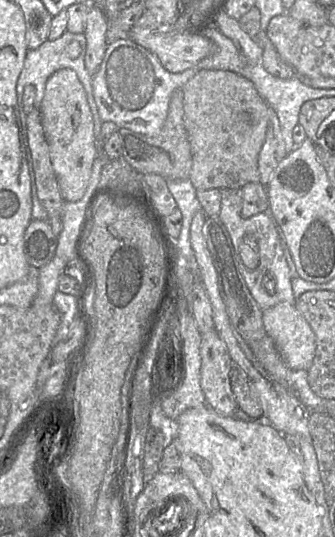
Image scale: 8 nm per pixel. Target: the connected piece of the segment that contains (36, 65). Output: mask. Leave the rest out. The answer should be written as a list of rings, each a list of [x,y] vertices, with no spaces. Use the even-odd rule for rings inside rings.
[[[69,31],[64,32],[56,40],[50,41],[47,40],[41,44],[38,48],[33,50],[28,50],[24,65],[17,80],[16,93],[19,107],[21,109],[21,120],[26,123],[26,118],[28,113],[33,110],[40,109],[41,102],[44,96],[45,86],[48,78],[59,69],[72,69],[78,76],[81,84],[84,87],[86,92],[87,101],[92,112],[93,116],[93,133],[94,133],[94,142],[96,146],[97,156],[99,158],[99,153],[102,153],[103,144],[106,139],[101,136],[101,126],[103,121],[101,120],[98,109],[93,96],[92,88],[92,75],[88,72],[85,67],[85,52],[86,52],[86,38],[83,33],[71,33]],[[71,41],[78,41],[81,45],[80,54],[77,58],[71,59],[64,55],[65,46]]]

